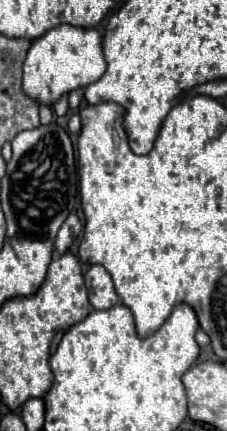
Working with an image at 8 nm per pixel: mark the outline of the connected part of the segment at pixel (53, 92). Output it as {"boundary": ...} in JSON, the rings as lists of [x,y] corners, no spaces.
{"boundary":[[[61,24],[51,28],[47,34],[31,42],[23,64],[23,92],[37,104],[55,106],[63,94],[97,82],[107,70],[107,62],[101,50],[101,36],[97,28],[83,30]]]}

